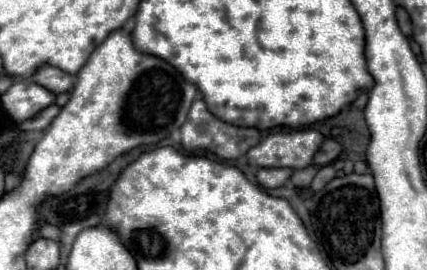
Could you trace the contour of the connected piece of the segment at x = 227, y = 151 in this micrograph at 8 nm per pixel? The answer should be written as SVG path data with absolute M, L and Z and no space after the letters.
M196 99L190 107L188 113L188 121L182 125L182 145L186 151L194 151L194 149L208 149L212 153L218 155L218 159L222 161L230 161L230 159L238 159L242 155L248 153L250 147L260 143L260 131L258 129L248 129L248 127L236 127L230 123L220 121L216 115L212 115L206 109L206 103L202 99Z

